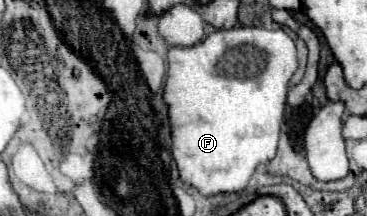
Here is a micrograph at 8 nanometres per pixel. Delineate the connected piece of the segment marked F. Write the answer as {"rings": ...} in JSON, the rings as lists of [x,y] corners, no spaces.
{"rings":[[[219,29],[193,47],[171,47],[167,59],[169,69],[163,99],[169,105],[173,157],[179,167],[179,177],[203,195],[243,191],[255,169],[271,161],[277,151],[289,79],[297,69],[293,39],[283,29]]]}

